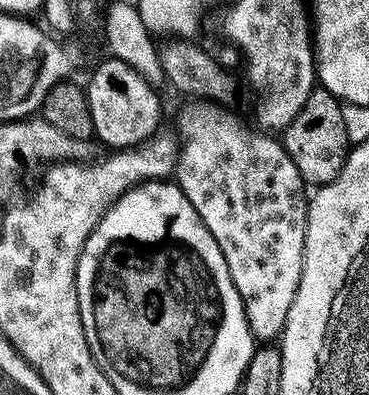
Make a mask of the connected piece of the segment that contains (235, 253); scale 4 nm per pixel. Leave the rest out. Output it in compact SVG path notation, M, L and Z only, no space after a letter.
M189 100L177 118L179 149L175 182L191 200L191 208L199 212L199 220L215 236L223 260L231 272L231 280L243 300L249 330L261 344L280 339L285 329L287 312L295 300L297 285L305 259L305 221L307 220L307 184L295 168L295 160L287 156L284 145L269 134L260 134L244 126L229 109L208 100Z

